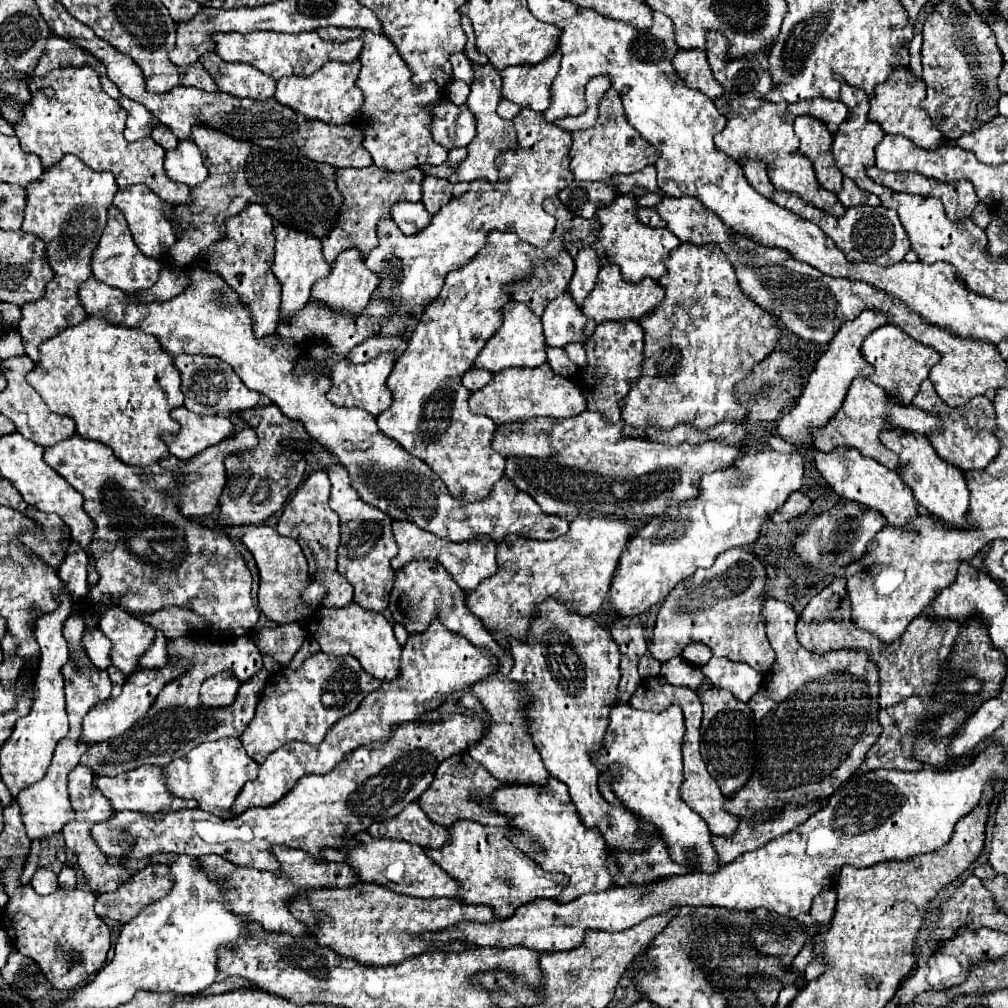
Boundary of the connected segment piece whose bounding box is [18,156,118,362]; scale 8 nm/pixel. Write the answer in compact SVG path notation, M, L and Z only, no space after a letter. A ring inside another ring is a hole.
M64 156L54 168L42 174L42 182L34 182L34 186L28 186L26 190L28 204L22 230L44 240L48 262L56 274L40 300L22 306L22 322L18 326L26 354L34 362L40 362L38 348L42 342L84 322L88 316L80 304L78 290L92 276L92 252L106 226L106 212L118 192L118 184L112 172L96 172L76 156Z

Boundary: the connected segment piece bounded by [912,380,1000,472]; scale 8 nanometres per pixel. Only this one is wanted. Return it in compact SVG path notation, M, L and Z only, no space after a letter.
M924 380L920 384L920 392L912 400L912 404L922 408L922 410L934 412L934 414L938 414L944 420L942 432L930 436L930 442L932 442L934 450L938 452L938 456L944 462L956 466L962 472L968 472L968 470L984 470L998 456L1000 440L996 436L996 430L998 430L998 426L996 426L996 412L994 412L994 406L992 406L992 402L988 398L976 396L966 406L950 408L950 406L946 406L940 400L940 396L936 394L932 382Z

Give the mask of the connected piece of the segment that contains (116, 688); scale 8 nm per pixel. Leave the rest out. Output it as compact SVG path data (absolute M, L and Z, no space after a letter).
M110 666L110 680L112 680L112 694L108 700L120 696L122 686L124 686L124 678L122 678L122 674L118 674L118 670L114 670L114 666Z

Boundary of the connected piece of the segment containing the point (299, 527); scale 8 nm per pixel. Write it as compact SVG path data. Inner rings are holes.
M322 470L312 472L310 476L304 478L294 498L286 504L284 514L280 516L276 528L282 536L292 536L294 540L298 540L308 560L310 576L330 586L330 594L326 596L326 602L322 602L322 606L344 608L352 602L352 584L336 570L336 550L340 544L340 520L338 520L338 514L328 506L328 494L330 494L330 482L326 472Z

